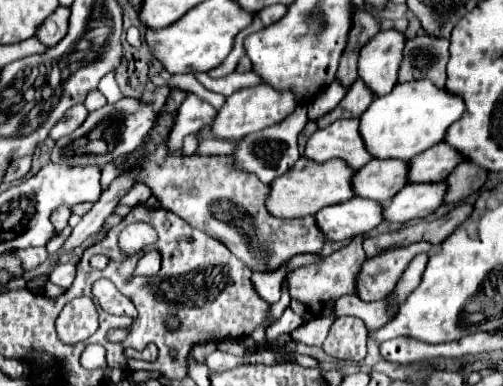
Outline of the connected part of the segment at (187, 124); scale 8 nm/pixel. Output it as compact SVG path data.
M188 92L178 109L176 126L170 132L170 142L168 142L170 152L180 150L184 136L188 136L192 132L198 132L200 128L208 126L208 122L212 122L212 114L216 114L216 110L208 102L204 102L196 94Z

